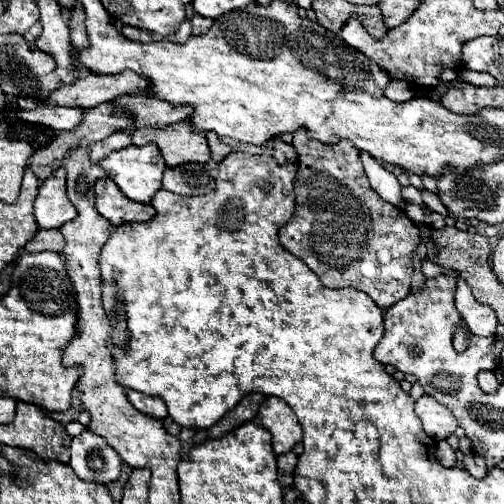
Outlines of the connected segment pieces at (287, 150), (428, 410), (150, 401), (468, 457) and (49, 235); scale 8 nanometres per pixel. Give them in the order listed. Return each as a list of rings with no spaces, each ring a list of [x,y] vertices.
[[[281,138],[273,140],[273,156],[279,164],[283,164],[285,160],[297,160],[297,152],[293,150],[293,146],[285,144]]]
[[[423,394],[415,402],[415,412],[421,418],[425,432],[435,440],[445,440],[457,430],[457,420],[453,412],[447,406],[439,404],[433,396]]]
[[[127,390],[127,398],[131,400],[131,404],[147,414],[147,416],[153,416],[153,418],[165,418],[167,416],[167,406],[163,404],[163,400],[155,398],[155,396],[143,396],[141,392],[135,392],[135,390]]]
[[[473,452],[465,454],[463,456],[463,464],[465,464],[465,470],[471,476],[475,476],[475,478],[485,478],[487,476],[487,464],[479,454],[473,454]]]
[[[37,230],[37,234],[27,242],[27,252],[61,252],[65,246],[63,234],[59,230]]]

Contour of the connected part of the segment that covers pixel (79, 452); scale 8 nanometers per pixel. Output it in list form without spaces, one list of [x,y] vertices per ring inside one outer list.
[[[85,430],[71,442],[71,462],[69,466],[85,482],[109,484],[119,478],[121,458],[119,454],[101,438]]]

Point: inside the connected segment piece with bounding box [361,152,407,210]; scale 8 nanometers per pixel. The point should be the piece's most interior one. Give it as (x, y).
(384, 182)

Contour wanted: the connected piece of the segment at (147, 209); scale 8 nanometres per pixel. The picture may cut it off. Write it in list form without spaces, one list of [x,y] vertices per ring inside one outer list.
[[[101,178],[95,182],[95,196],[97,210],[115,226],[125,222],[147,222],[155,216],[155,208],[151,204],[129,200],[111,178]]]

